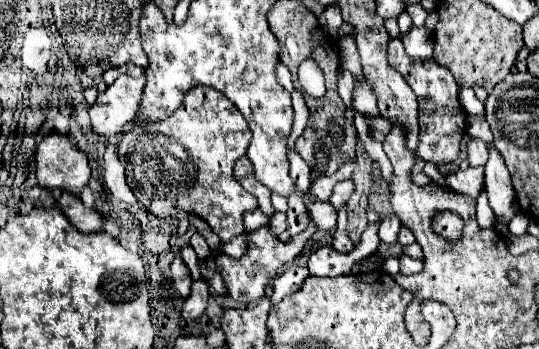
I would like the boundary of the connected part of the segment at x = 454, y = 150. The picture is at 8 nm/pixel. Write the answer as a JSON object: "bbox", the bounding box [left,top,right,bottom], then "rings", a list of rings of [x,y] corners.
{"bbox":[389,38,467,164],"rings":[[[401,38],[391,40],[389,48],[389,60],[393,68],[397,68],[415,96],[419,98],[419,158],[429,160],[433,164],[437,162],[451,162],[459,158],[459,144],[465,134],[465,120],[467,114],[463,112],[463,106],[459,104],[457,90],[459,86],[455,84],[451,70],[445,66],[439,66],[435,60],[413,60],[407,56]]]}

